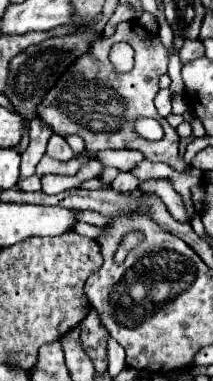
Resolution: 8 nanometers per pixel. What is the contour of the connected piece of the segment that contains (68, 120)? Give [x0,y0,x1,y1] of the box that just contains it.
[38,23,190,173]

